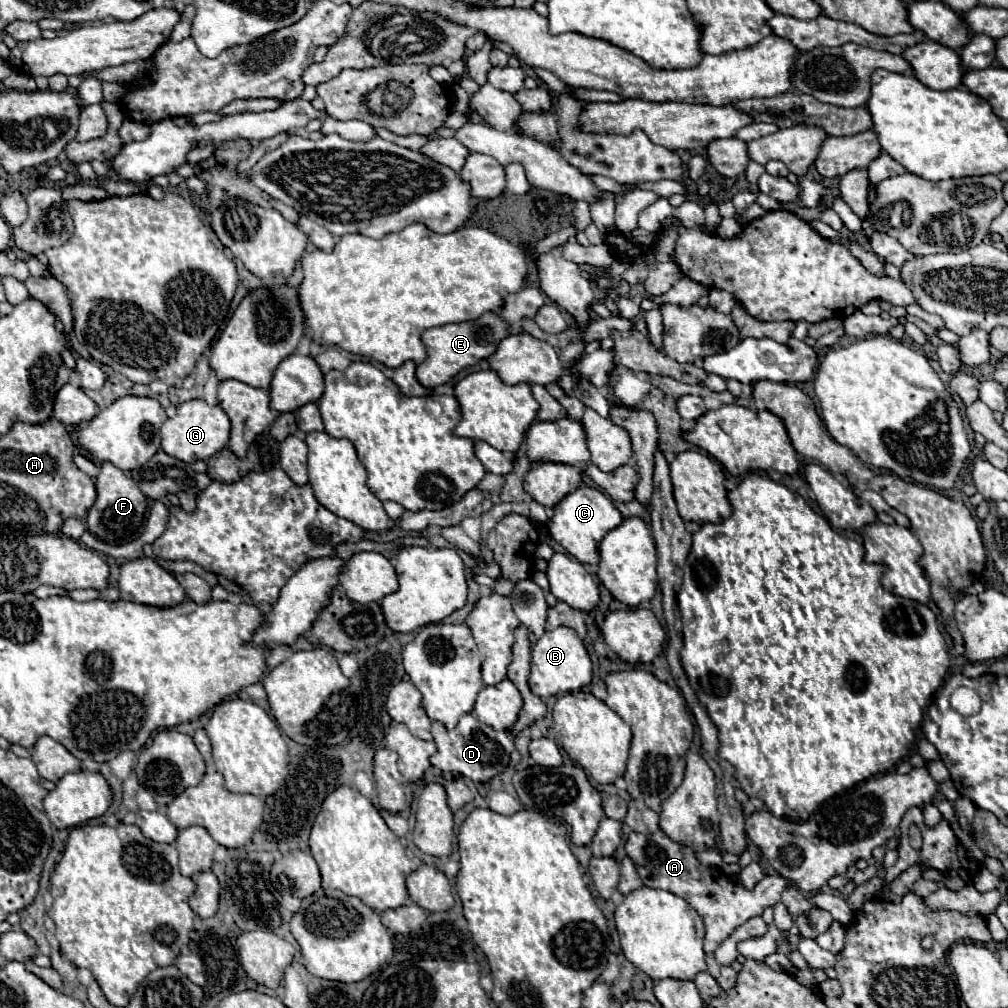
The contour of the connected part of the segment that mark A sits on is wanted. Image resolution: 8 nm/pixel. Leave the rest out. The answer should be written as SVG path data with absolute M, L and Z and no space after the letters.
M661 830L645 836L645 834L629 834L625 842L627 856L635 862L639 876L645 886L649 888L661 888L669 890L683 900L691 904L691 908L697 910L697 914L705 922L705 952L711 954L719 948L719 944L743 922L747 922L753 916L761 916L767 906L775 906L781 902L781 894L789 888L789 880L775 874L765 876L755 890L745 890L743 886L737 886L729 880L729 876L721 874L717 868L701 866L695 858L695 852L689 846L677 844L669 840Z

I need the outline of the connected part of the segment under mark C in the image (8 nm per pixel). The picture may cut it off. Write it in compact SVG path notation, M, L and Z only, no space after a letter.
M581 486L575 492L567 494L555 508L551 518L551 536L579 562L583 564L599 564L599 542L601 538L617 528L623 522L621 512L615 508L613 500L607 498L601 490L591 486Z

